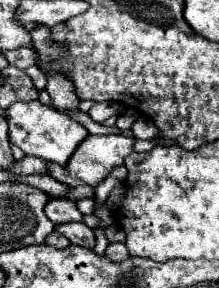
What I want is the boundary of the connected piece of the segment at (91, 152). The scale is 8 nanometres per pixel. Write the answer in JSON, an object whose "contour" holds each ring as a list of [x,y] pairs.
{"contour":[[[111,134],[111,136],[87,136],[77,150],[71,154],[71,160],[65,166],[57,166],[57,164],[47,164],[49,166],[49,176],[53,176],[57,182],[73,188],[73,186],[97,186],[99,182],[103,182],[103,178],[115,168],[123,164],[123,158],[127,154],[133,152],[133,142],[135,138],[123,136],[123,134]]]}

